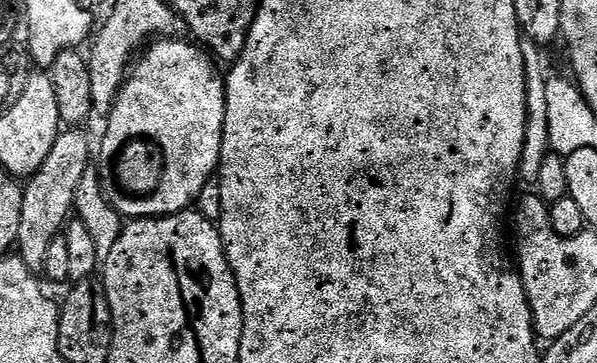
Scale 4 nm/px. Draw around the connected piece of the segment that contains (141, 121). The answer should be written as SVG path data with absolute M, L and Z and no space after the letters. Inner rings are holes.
M175 38L156 39L150 46L144 47L138 59L130 65L129 75L124 79L123 87L120 88L119 95L115 97L115 103L111 105L111 113L105 118L107 129L103 132L103 141L100 142L99 148L97 144L97 171L101 190L105 194L109 206L113 206L113 210L117 210L124 218L172 216L178 212L188 211L198 201L201 190L205 190L205 186L216 175L219 167L221 138L225 126L225 94L227 93L224 73L222 71L219 73L215 69L216 61L202 47L196 46L194 43L186 44L183 40L171 39Z

